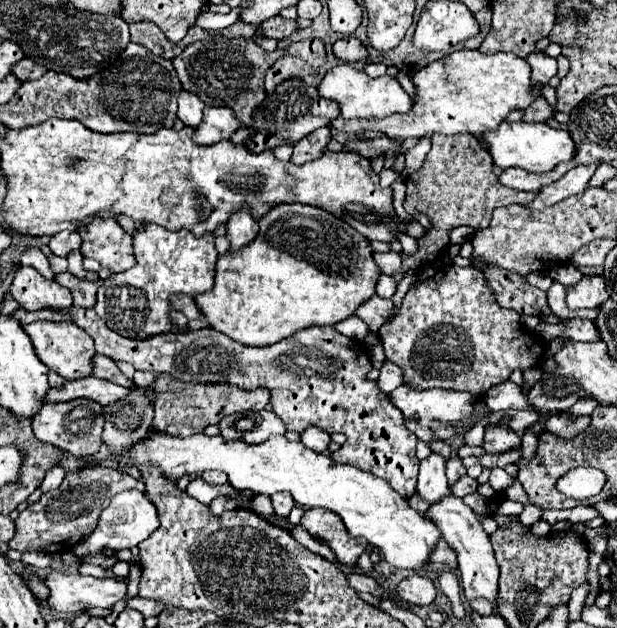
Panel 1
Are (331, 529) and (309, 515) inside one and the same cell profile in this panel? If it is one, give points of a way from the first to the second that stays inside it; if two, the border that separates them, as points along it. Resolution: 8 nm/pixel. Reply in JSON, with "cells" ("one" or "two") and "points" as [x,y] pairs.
{"cells":"one","points":[[319,527]]}

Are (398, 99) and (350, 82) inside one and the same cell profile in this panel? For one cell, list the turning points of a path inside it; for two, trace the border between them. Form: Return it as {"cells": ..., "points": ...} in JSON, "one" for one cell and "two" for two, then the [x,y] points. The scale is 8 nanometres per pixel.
{"cells":"one","points":[[374,95]]}

